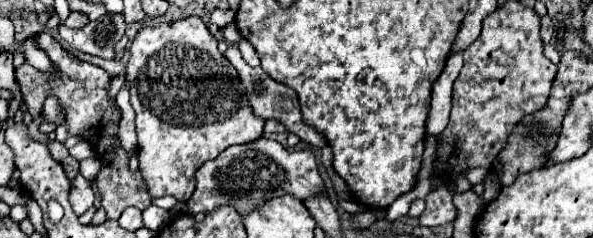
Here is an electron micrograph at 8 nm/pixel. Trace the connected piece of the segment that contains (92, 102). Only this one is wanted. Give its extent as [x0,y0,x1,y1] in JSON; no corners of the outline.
[16,32,152,220]

